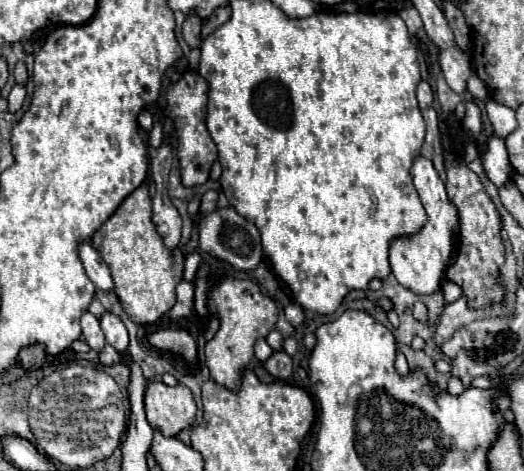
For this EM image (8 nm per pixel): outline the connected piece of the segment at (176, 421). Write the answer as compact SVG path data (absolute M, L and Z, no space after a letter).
M152 381L144 395L146 417L152 427L158 427L166 437L188 429L196 417L196 401L186 385L168 387L162 381Z

